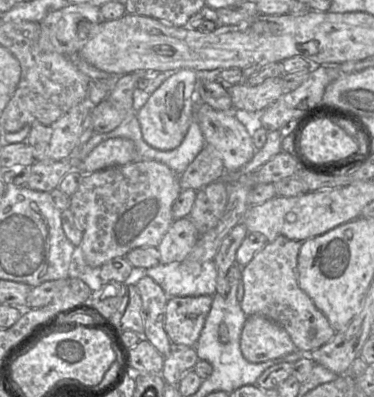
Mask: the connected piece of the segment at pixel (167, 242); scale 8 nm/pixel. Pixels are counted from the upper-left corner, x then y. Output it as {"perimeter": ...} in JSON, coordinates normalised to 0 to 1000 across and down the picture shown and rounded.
{"perimeter":[[[505,547],[465,554],[425,620],[428,662],[495,657],[519,627],[535,589]]]}

